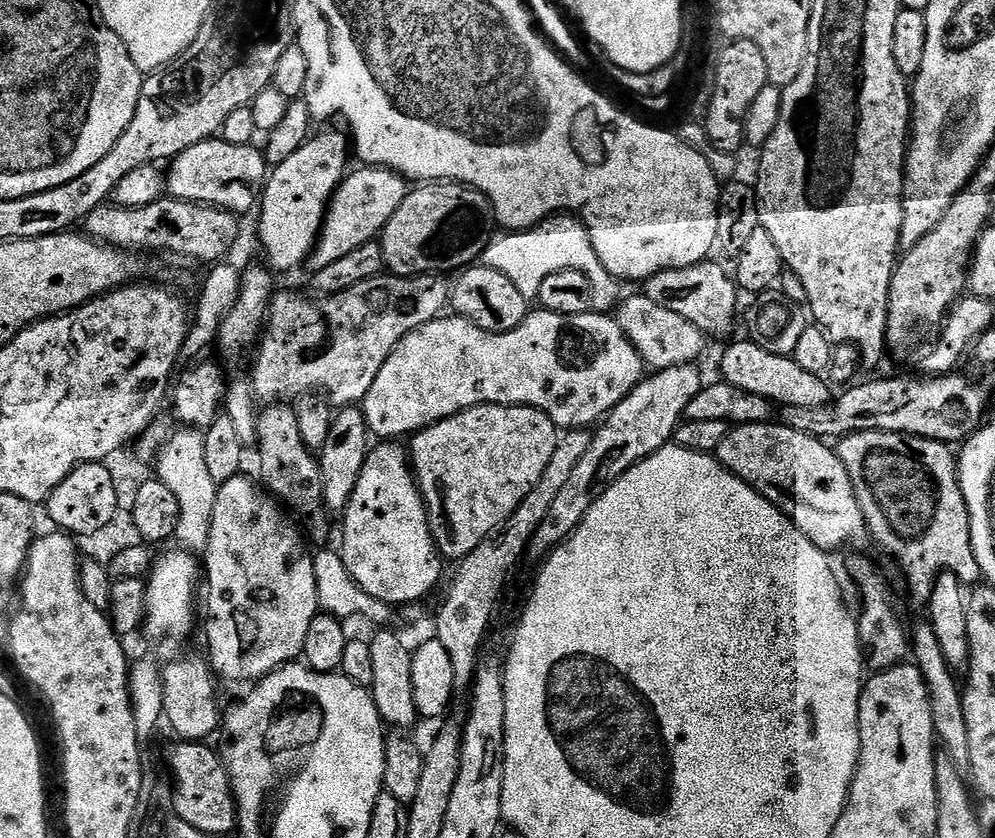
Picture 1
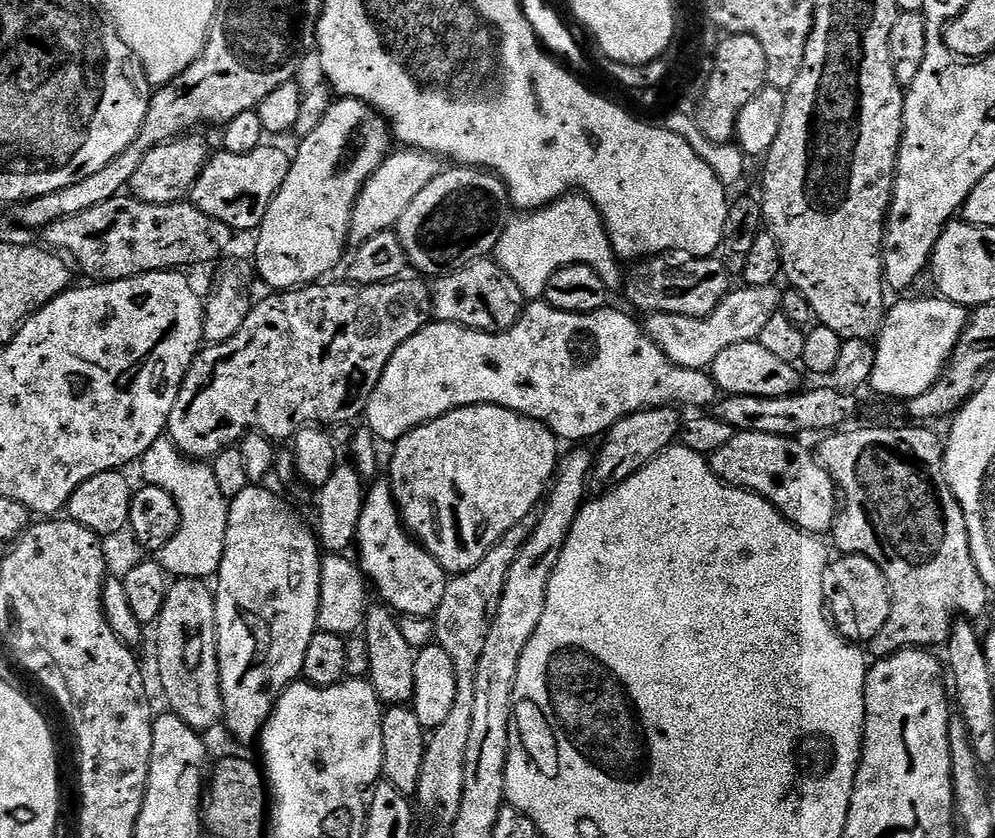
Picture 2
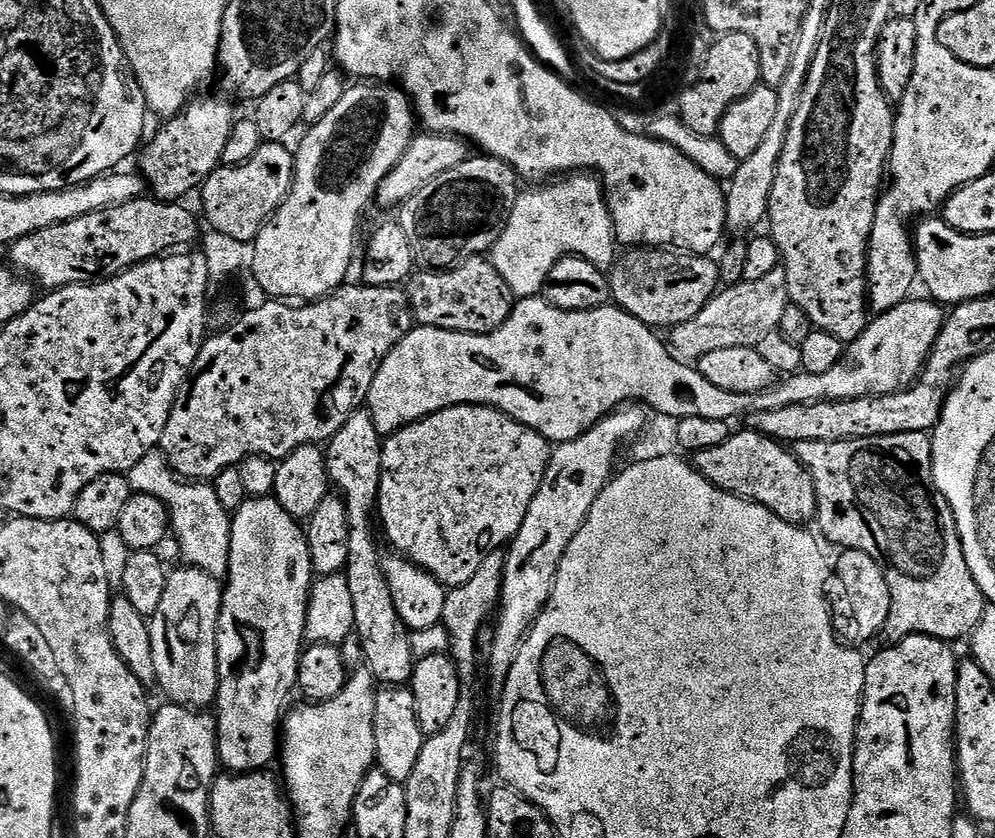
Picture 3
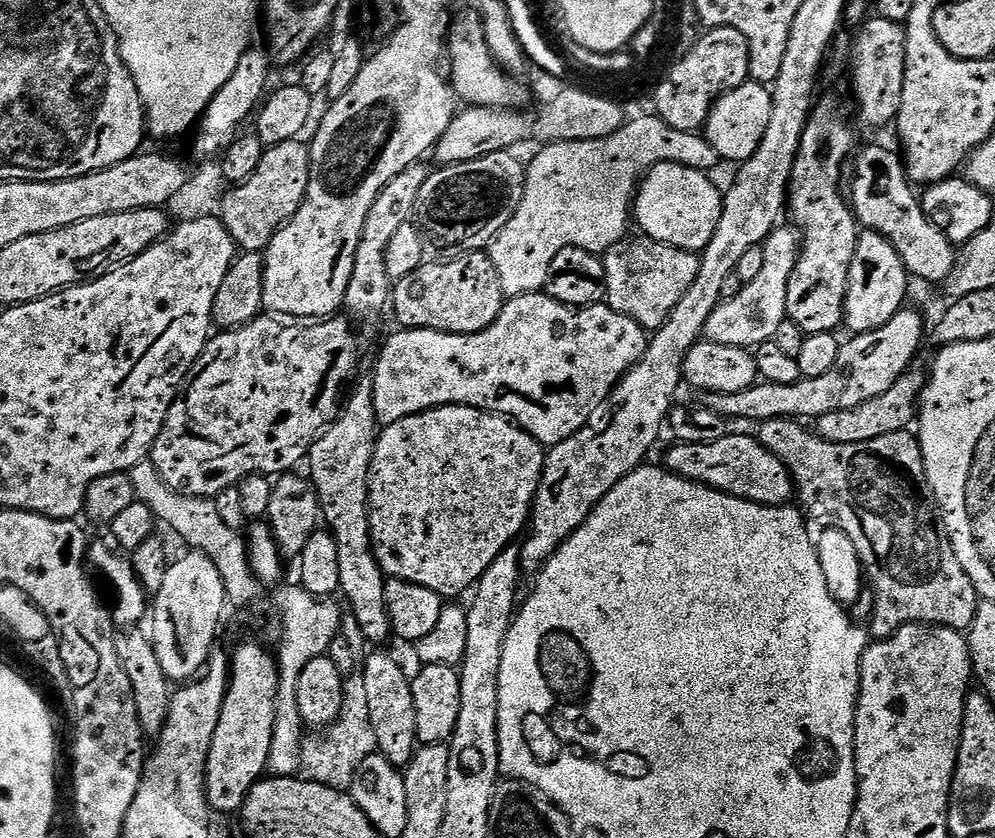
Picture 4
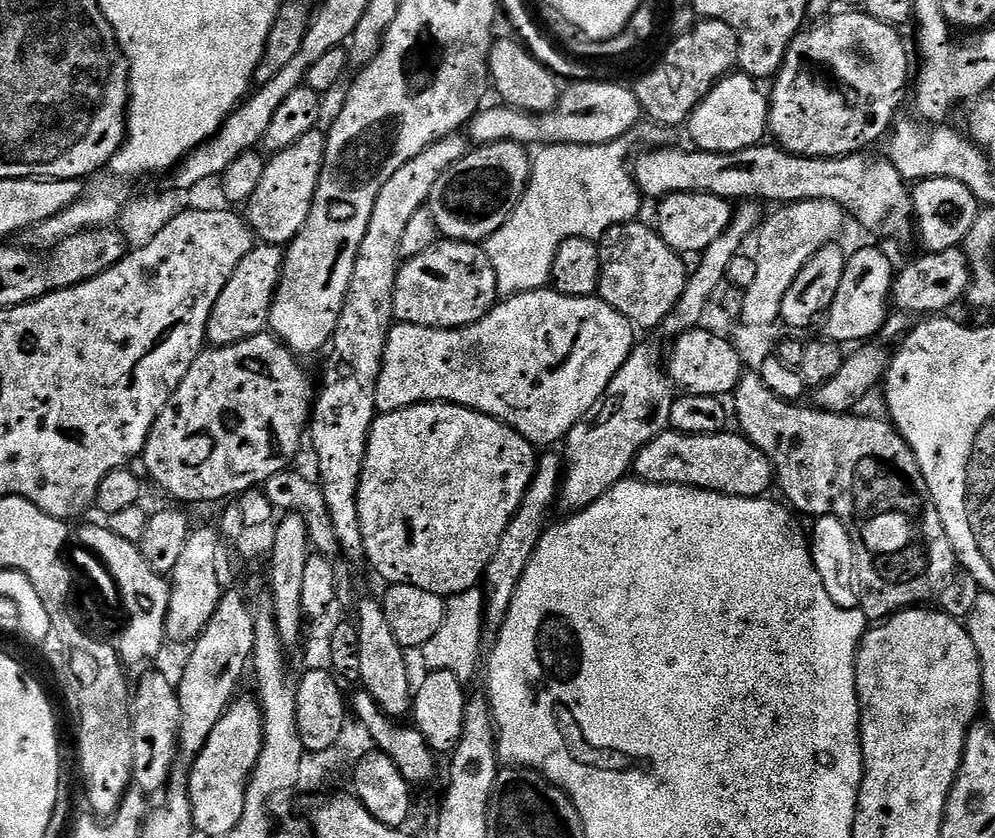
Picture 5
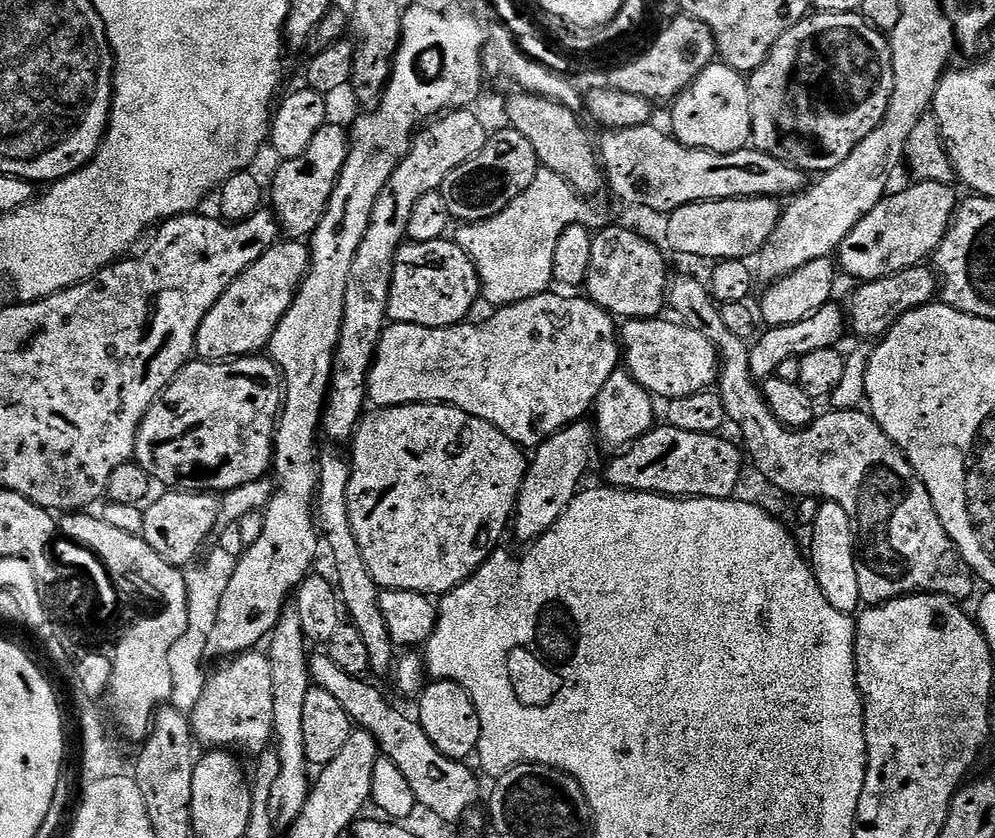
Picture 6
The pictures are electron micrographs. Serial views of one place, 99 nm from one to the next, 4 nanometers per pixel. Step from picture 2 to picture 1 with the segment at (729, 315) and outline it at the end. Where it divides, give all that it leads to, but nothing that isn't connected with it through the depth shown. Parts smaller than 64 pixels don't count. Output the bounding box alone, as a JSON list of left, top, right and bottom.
[618,294,706,370]

